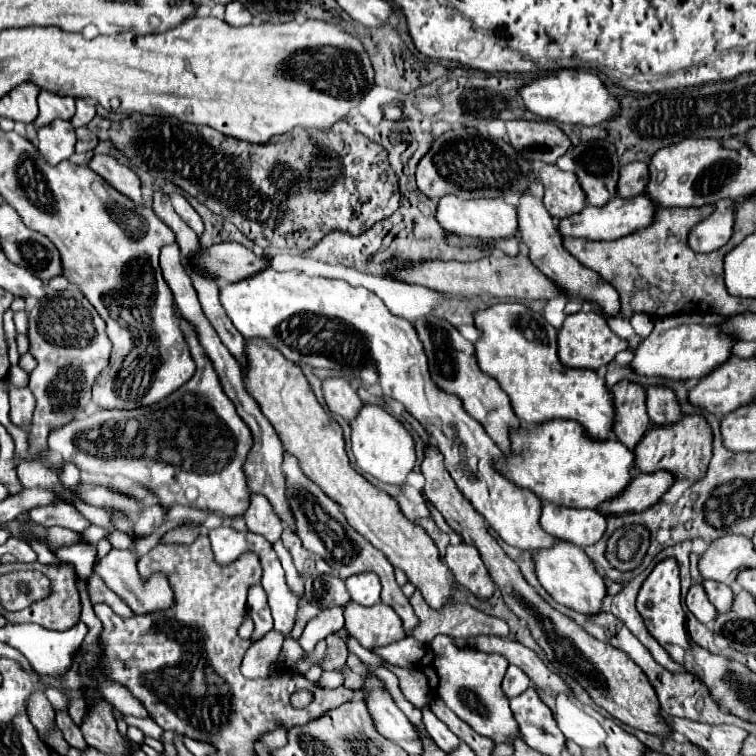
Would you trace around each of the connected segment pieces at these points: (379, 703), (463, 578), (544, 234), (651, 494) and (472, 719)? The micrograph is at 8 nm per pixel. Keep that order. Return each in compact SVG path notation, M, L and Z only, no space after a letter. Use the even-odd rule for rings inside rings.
M369 672L363 676L361 692L379 734L391 738L391 742L399 744L408 754L421 755L423 746L419 736L411 730L411 722L393 702L391 694L385 688L385 682Z
M461 542L459 546L447 546L445 562L449 570L455 574L455 580L469 588L471 594L479 598L489 598L495 592L495 584L479 556L479 552L471 546Z
M523 194L523 198L519 200L519 206L517 206L517 212L519 212L519 236L529 246L531 262L549 280L553 280L557 286L565 288L571 294L571 298L575 298L575 300L581 300L581 298L593 300L593 302L597 302L603 308L605 314L617 314L619 312L619 296L593 270L587 270L585 266L579 266L579 262L563 248L561 236L557 234L557 228L553 226L551 216L547 214L543 202L535 200L531 194Z
M659 470L659 474L637 474L619 498L605 502L599 510L615 516L643 512L655 506L673 484L675 478L671 478L671 474L663 474L663 470Z
M437 636L419 662L421 672L427 676L429 686L439 698L475 732L491 738L495 744L513 744L519 738L519 728L509 712L509 700L501 692L501 680L509 662L499 654L485 654L471 648L457 648L453 638Z

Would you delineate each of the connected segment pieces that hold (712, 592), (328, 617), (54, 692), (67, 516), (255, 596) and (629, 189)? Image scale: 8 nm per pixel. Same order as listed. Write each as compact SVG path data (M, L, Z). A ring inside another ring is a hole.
M705 580L703 588L707 592L707 598L717 608L719 614L725 614L731 608L731 602L733 602L735 594L733 594L731 588L727 588L727 584L719 584L715 580Z
M335 606L335 608L327 608L323 610L319 616L315 616L313 620L309 620L309 624L303 630L303 636L299 638L299 644L305 652L311 652L315 648L315 644L323 638L327 638L329 634L337 632L339 628L343 628L345 618L343 618L343 606Z
M47 688L45 695L53 706L54 710L67 710L69 707L69 700L65 694L56 688Z
M63 502L47 508L31 510L31 520L41 526L63 526L75 532L83 532L85 528L91 526L91 522L75 506L69 506Z
M259 584L251 586L247 606L249 606L249 616L255 622L255 634L251 636L251 640L255 642L255 640L259 640L263 634L267 634L273 628L271 612L267 610L267 594Z
M631 162L621 168L619 178L619 194L623 198L639 196L647 188L647 164L645 162Z

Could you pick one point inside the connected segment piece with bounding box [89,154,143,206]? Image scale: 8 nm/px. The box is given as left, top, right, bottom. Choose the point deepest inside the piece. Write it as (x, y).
(122, 178)

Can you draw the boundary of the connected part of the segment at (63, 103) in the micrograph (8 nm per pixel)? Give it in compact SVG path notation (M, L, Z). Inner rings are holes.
M47 90L39 92L39 116L35 120L35 126L45 126L47 122L53 122L55 118L71 120L75 114L75 98L73 96L57 96Z

